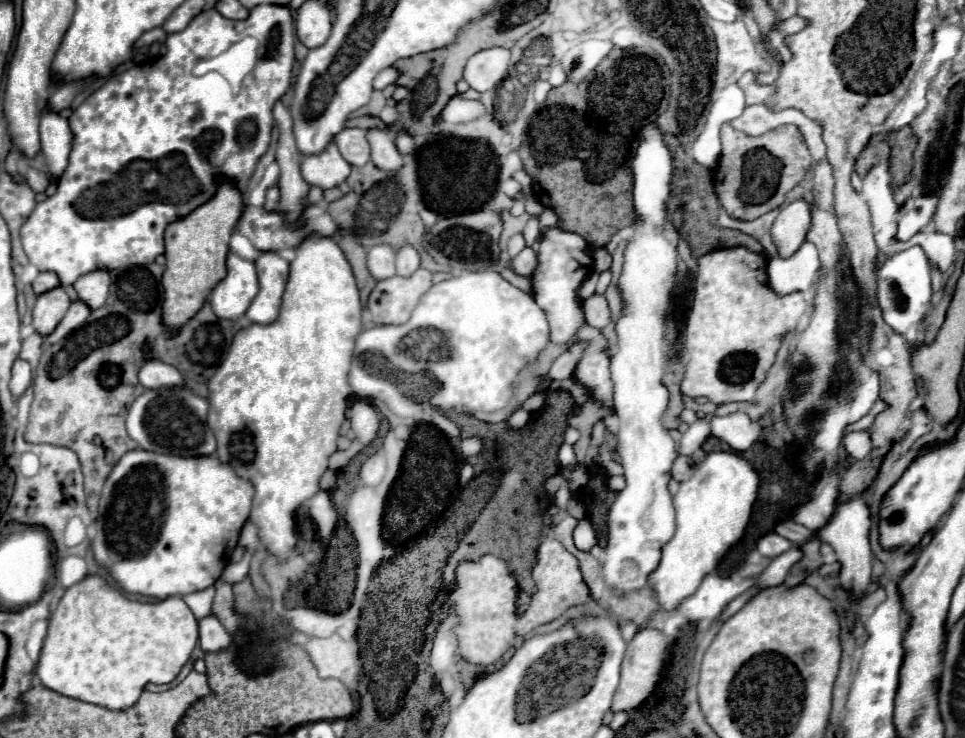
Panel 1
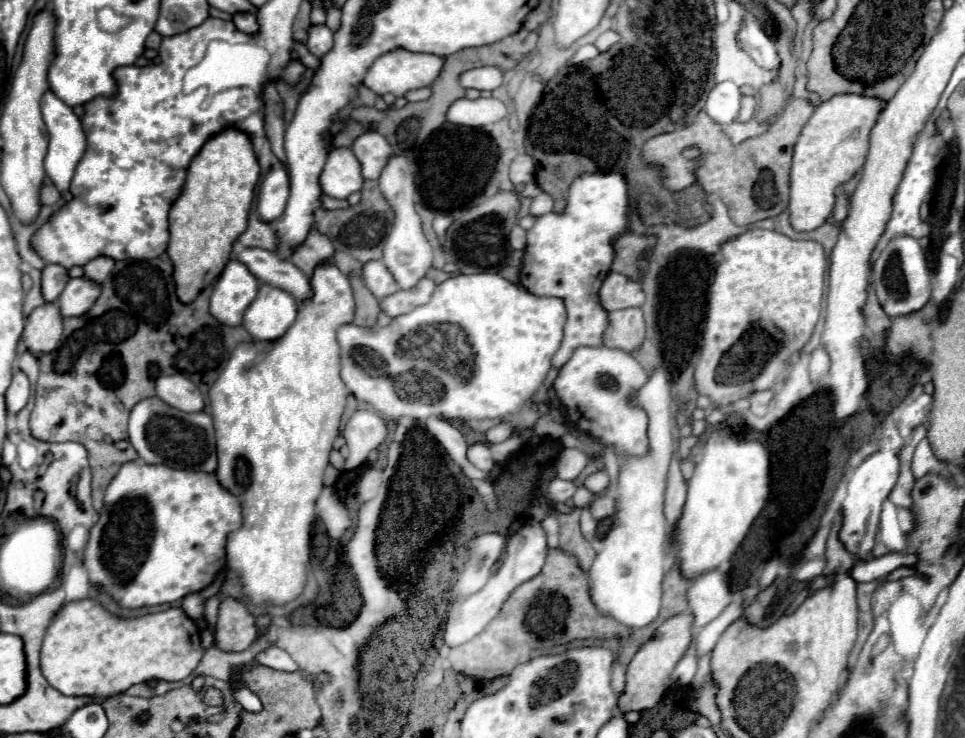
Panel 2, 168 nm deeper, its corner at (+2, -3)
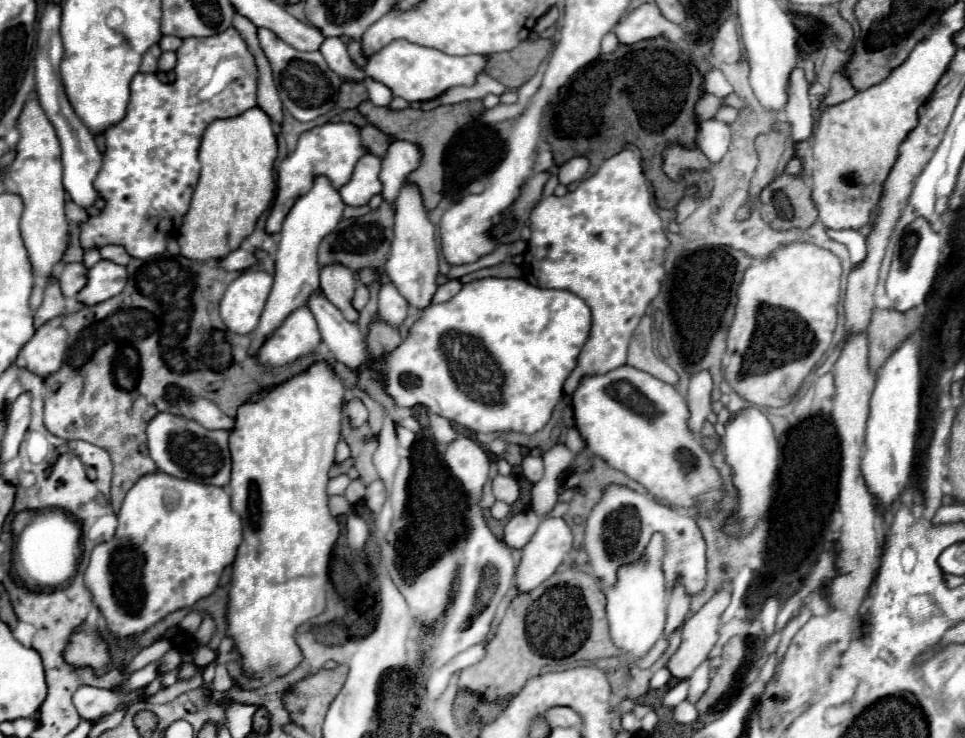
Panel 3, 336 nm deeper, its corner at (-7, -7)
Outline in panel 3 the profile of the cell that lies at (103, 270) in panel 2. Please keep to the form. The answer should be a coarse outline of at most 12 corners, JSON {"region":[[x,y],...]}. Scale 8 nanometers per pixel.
{"region":[[103,246],[101,258],[127,266],[131,256],[121,246]]}

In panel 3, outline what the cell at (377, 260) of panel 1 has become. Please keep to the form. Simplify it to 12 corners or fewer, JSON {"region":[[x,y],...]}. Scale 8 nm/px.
{"region":[[393,282],[381,284],[379,316],[399,326],[407,316],[407,300]]}

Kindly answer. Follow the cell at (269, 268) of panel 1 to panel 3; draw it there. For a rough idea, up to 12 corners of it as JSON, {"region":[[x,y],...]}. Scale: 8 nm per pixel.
{"region":[[301,306],[259,350],[269,366],[293,362],[321,344],[313,314]]}

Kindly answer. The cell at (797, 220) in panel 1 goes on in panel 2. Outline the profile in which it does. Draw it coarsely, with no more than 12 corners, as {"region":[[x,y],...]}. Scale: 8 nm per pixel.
{"region":[[838,94],[804,126],[790,222],[816,230],[862,166],[886,100]]}

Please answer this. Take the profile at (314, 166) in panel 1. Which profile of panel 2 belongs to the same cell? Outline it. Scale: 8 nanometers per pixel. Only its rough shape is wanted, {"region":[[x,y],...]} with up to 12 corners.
{"region":[[334,148],[320,176],[324,194],[348,198],[364,184],[350,148]]}

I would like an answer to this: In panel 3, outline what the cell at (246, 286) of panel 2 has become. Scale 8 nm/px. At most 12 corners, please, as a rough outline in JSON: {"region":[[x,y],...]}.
{"region":[[247,270],[221,300],[235,334],[257,328],[273,276]]}

